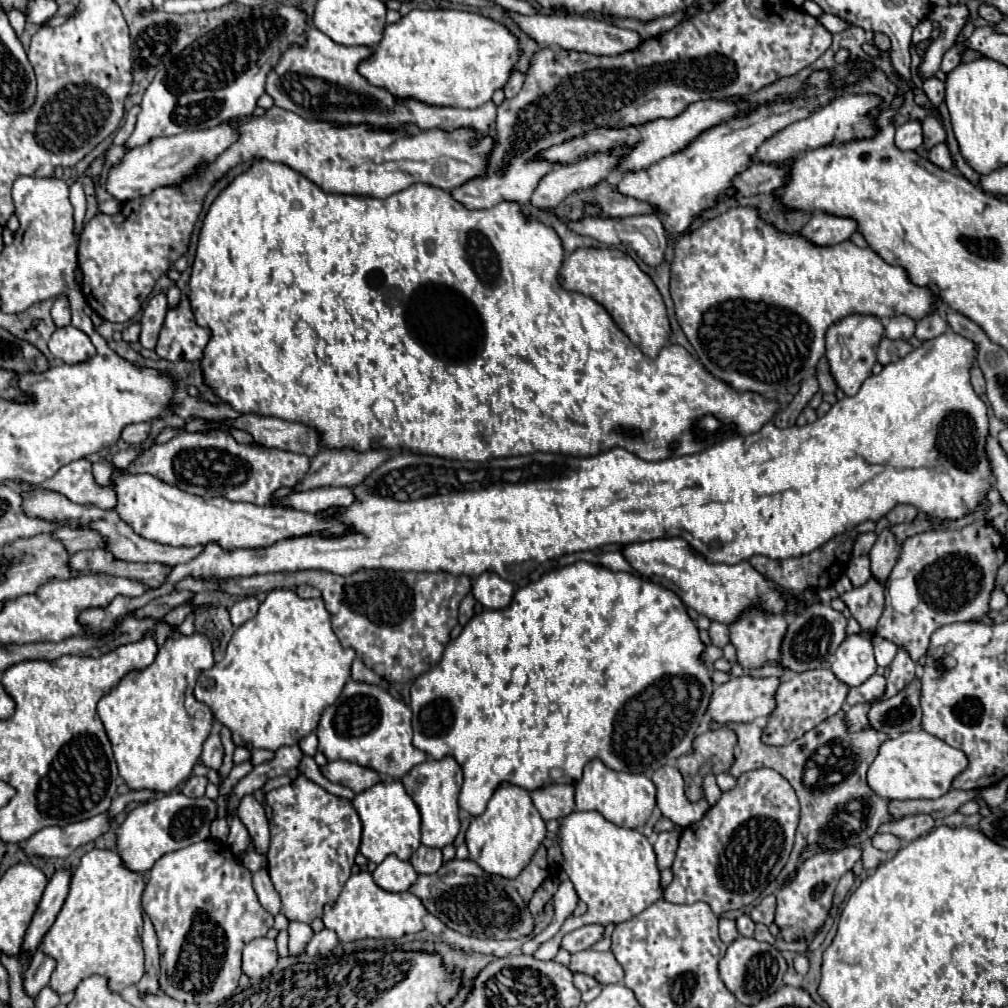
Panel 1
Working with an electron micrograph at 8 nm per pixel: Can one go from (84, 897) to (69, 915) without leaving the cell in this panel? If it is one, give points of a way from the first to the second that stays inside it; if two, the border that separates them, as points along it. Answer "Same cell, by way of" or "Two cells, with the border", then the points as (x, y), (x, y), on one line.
Same cell, by way of (76, 906)

